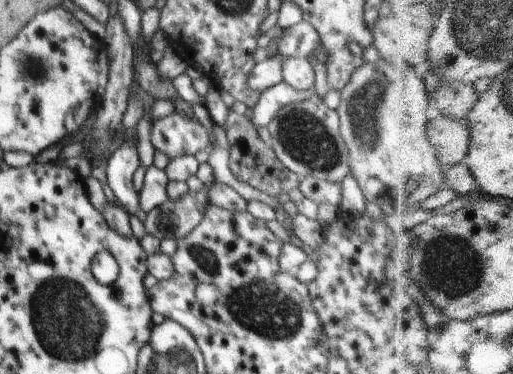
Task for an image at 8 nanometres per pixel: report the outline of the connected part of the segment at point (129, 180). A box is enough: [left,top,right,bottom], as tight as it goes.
[106,135,141,214]

